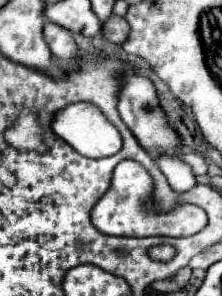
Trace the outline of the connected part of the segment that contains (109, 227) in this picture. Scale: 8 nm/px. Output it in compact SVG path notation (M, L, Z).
M122 161L113 171L111 187L100 201L94 205L90 219L92 225L106 235L120 235L120 237L148 237L148 235L170 235L170 237L186 237L202 231L206 227L206 213L196 205L176 205L166 213L152 213L148 203L152 201L154 181L150 173L136 161Z

